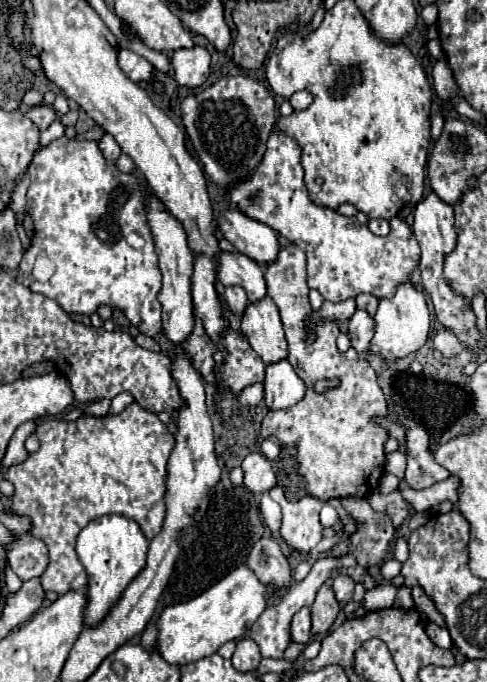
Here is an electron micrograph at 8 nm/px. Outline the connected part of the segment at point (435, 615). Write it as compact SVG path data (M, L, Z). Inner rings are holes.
M414 586L412 588L412 596L414 596L414 604L416 604L416 610L426 614L430 622L436 622L438 626L444 626L444 616L436 610L434 602L424 594L424 590L420 586Z

